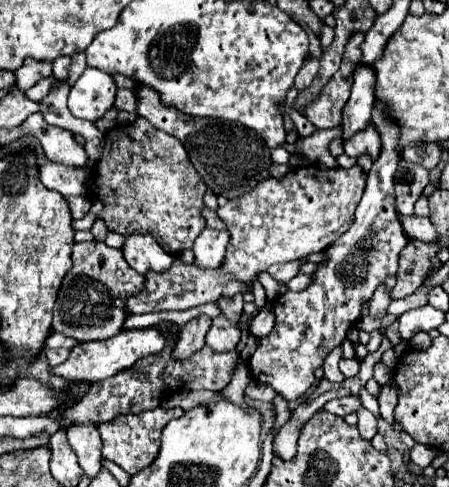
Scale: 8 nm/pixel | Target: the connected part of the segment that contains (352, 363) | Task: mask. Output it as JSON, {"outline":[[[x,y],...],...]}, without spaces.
{"outline":[[[341,359],[339,369],[345,377],[355,377],[357,371],[359,371],[359,361],[357,359]]]}

